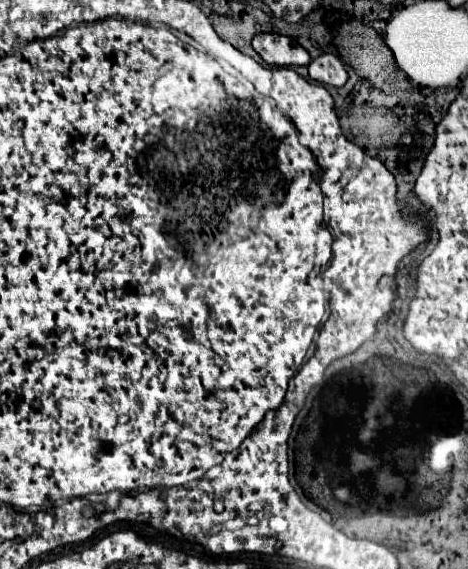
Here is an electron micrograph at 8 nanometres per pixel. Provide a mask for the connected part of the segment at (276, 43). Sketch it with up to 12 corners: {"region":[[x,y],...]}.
{"region":[[258,33],[254,51],[268,65],[308,65],[294,39]]}

